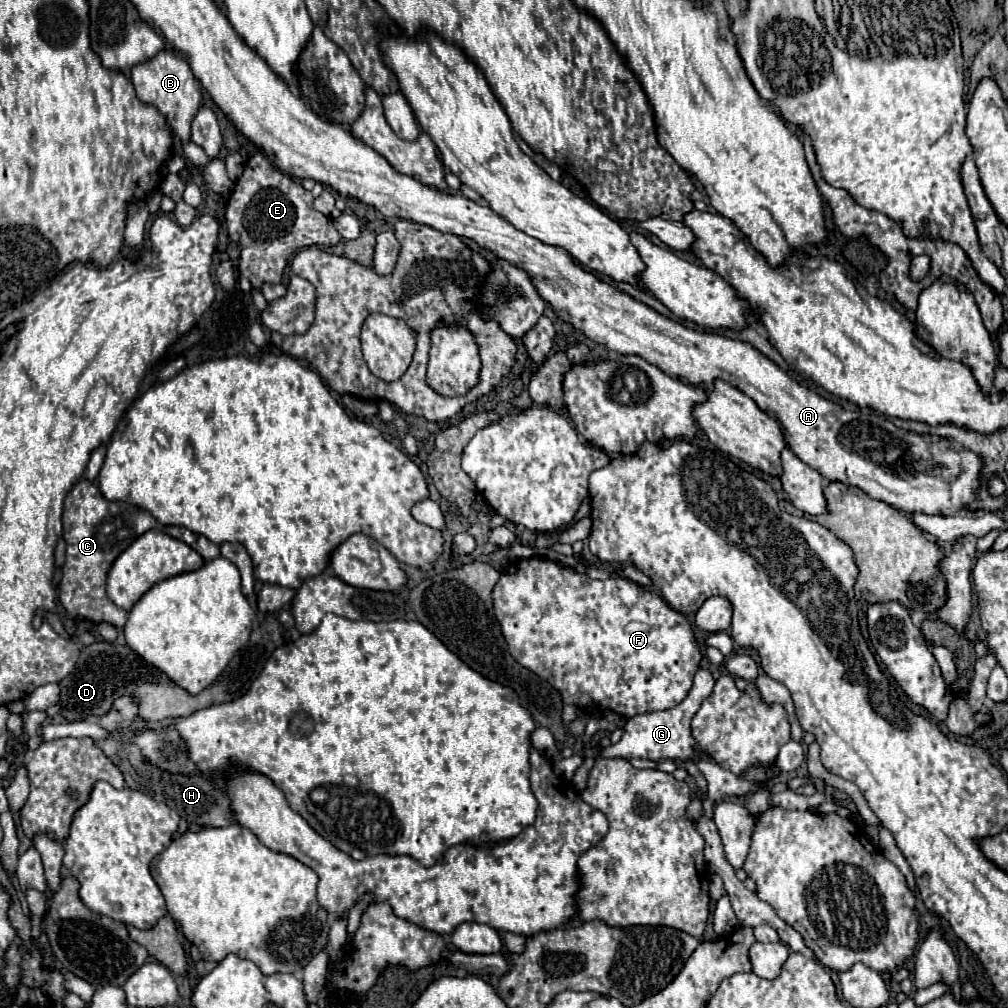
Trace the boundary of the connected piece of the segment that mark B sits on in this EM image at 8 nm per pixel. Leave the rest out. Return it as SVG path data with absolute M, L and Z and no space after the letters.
M160 51L158 55L154 55L152 59L148 59L146 63L140 63L132 69L130 73L130 81L136 89L136 97L146 103L146 105L154 105L164 117L168 127L172 129L174 135L178 135L182 141L190 139L190 123L200 107L200 85L196 83L190 65L178 57L172 51Z

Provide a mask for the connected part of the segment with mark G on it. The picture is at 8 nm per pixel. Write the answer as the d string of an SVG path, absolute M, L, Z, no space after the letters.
M698 669L694 675L694 685L680 705L666 711L654 711L648 715L636 715L628 719L626 725L622 727L624 729L622 739L616 745L606 747L606 751L600 751L600 755L640 757L640 759L652 759L652 761L660 761L660 759L680 759L680 761L708 759L710 761L710 755L706 755L706 751L702 751L698 743L694 743L694 735L690 735L690 723L692 723L692 717L698 713L698 707L702 705L702 701L710 697L712 689L714 689L714 679L710 671Z

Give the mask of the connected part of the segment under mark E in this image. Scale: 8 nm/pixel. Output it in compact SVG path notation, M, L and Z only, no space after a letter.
M254 153L236 181L232 199L226 209L226 225L230 239L240 247L238 271L254 289L262 283L280 283L288 257L302 247L332 247L340 243L340 235L330 217L314 209L314 197L294 177L280 171L264 153Z

